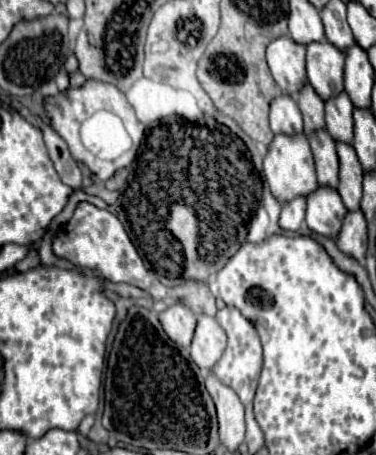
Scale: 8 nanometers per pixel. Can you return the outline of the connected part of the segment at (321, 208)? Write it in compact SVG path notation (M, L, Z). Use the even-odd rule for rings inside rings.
M320 186L314 194L310 194L306 224L312 232L336 240L336 234L340 234L340 226L344 222L344 214L346 208L336 190Z

